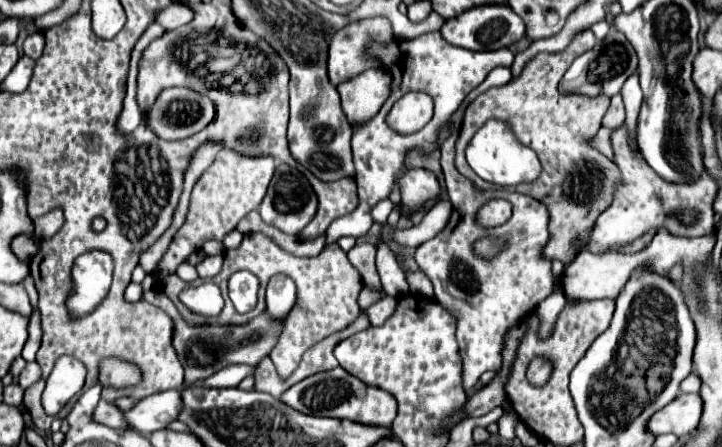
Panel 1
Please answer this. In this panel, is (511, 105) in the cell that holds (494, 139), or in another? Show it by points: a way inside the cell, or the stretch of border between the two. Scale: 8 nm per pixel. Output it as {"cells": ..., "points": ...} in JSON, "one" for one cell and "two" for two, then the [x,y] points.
{"cells":"two","points":[[470,167],[466,159],[466,147],[473,139],[473,136],[492,119],[500,124]]}

